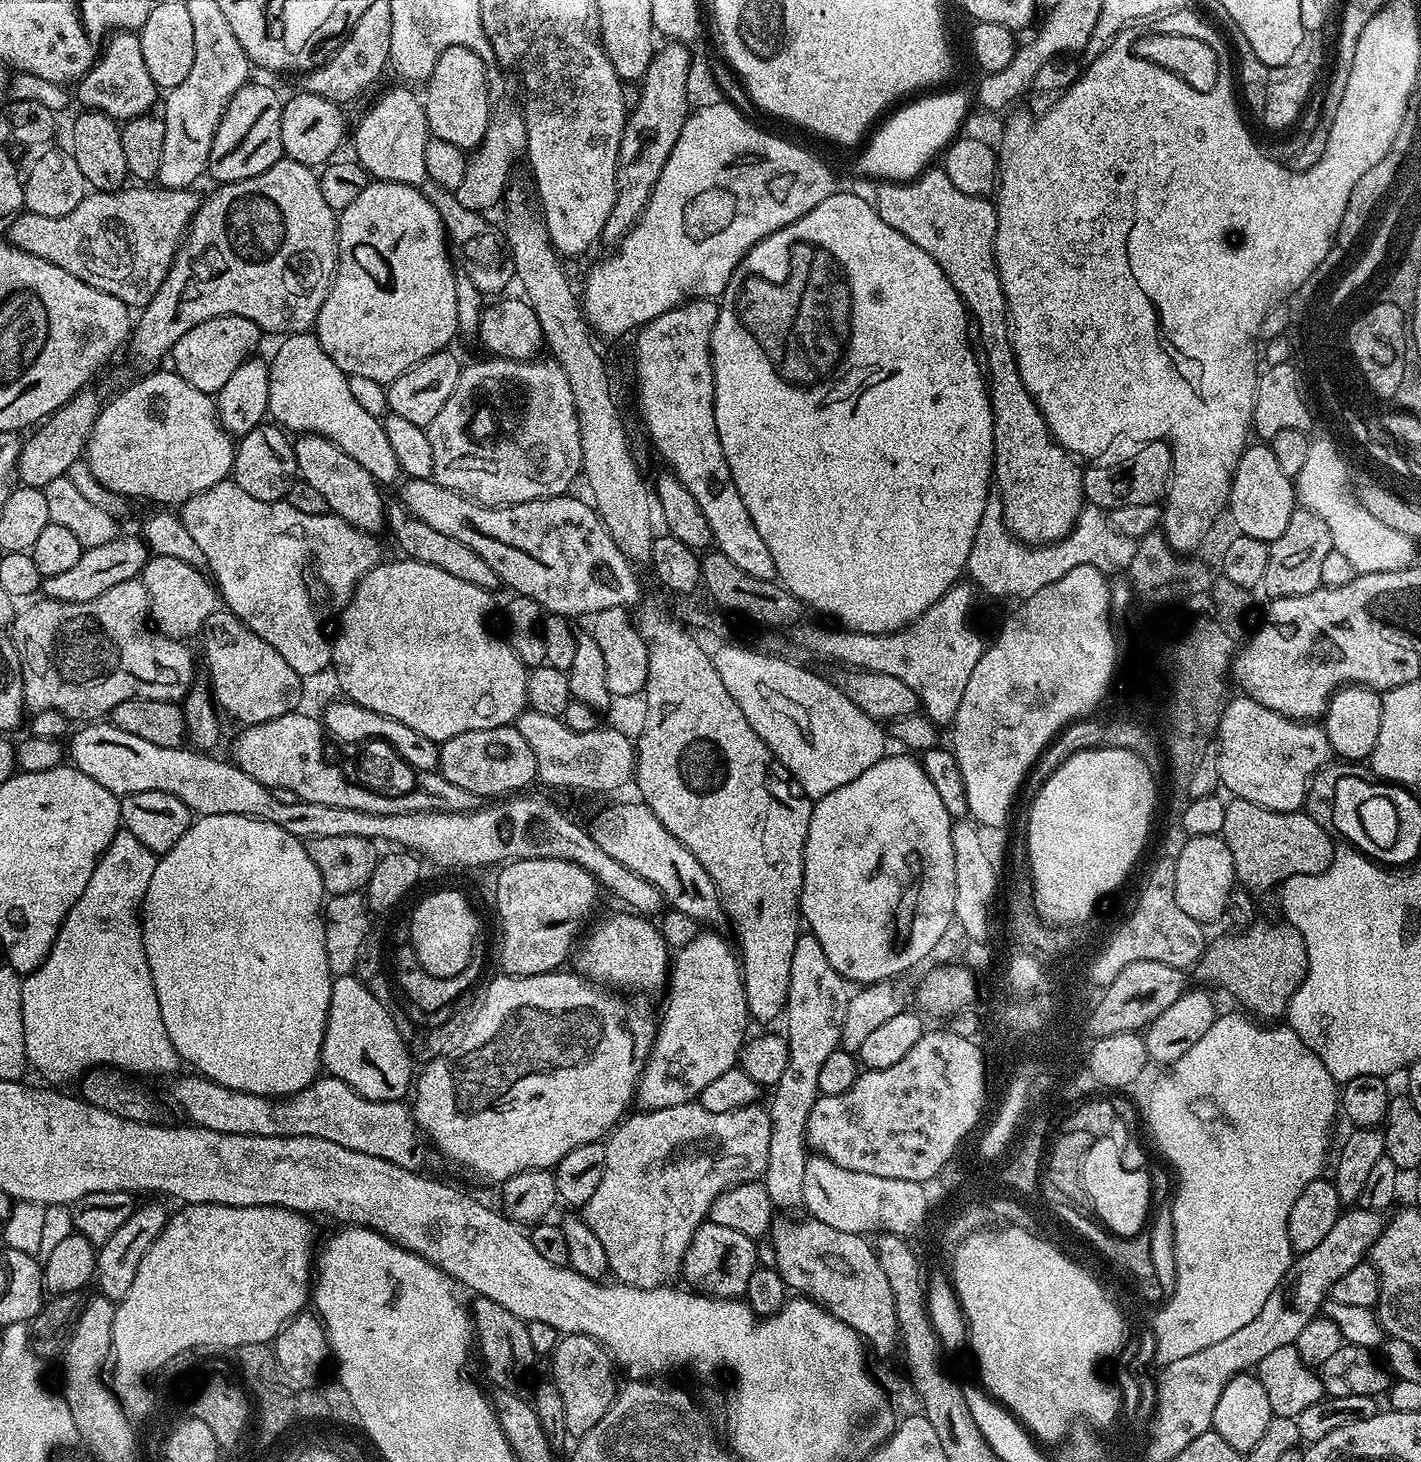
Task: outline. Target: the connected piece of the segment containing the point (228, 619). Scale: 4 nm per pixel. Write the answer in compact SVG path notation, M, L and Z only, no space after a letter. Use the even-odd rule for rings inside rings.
M218 610L210 614L202 629L204 636L204 660L208 663L206 679L212 689L212 698L216 701L221 713L229 712L241 725L261 724L274 718L282 718L282 714L295 712L301 707L300 695L303 694L302 677L258 634L254 634L234 613Z

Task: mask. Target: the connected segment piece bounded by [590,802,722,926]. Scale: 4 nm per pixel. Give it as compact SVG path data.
M642 802L636 804L612 804L604 808L590 824L594 842L614 858L614 862L622 862L634 874L646 878L646 882L654 882L671 907L682 910L682 914L690 914L690 918L700 921L704 926L716 926L722 920L720 891L716 883L706 874L702 862L690 854L690 850L664 828L654 813Z

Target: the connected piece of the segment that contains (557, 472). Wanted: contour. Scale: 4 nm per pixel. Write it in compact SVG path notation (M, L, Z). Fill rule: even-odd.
M484 358L488 360L480 360L477 364L465 363L460 370L460 377L458 378L458 386L454 386L454 394L450 394L450 398L446 398L446 406L442 406L442 410L438 410L438 418L434 418L434 422L430 422L426 429L428 437L430 438L430 450L434 450L434 470L432 471L432 479L437 484L442 485L446 490L454 490L460 492L462 495L467 496L470 500L477 500L479 504L490 504L493 506L503 506L505 504L521 504L522 502L530 502L531 500L545 500L551 496L563 496L569 491L568 488L575 482L576 476L581 475L584 467L583 458L583 439L580 436L580 426L578 424L578 410L574 402L574 390L570 388L570 378L564 372L564 367L557 364L555 360L548 358L545 359L545 364L536 364L540 362L533 362L532 360L502 360L499 358Z

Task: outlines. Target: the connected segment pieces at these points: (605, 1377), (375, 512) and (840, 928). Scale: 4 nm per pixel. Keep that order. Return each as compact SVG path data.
M568 1334L556 1345L550 1363L552 1363L551 1379L556 1384L565 1407L567 1431L573 1437L582 1437L608 1413L610 1406L616 1401L618 1383L616 1384L617 1369L614 1367L613 1357L593 1336Z
M300 434L292 445L296 455L296 471L299 479L310 482L326 498L326 506L331 515L350 522L356 528L365 530L383 529L386 524L386 500L380 497L381 489L377 481L365 467L343 452L326 437Z
M885 755L854 782L846 782L815 801L806 834L800 915L807 931L822 942L830 966L856 986L891 981L899 972L922 963L956 918L954 818L924 773L923 763L903 755Z

